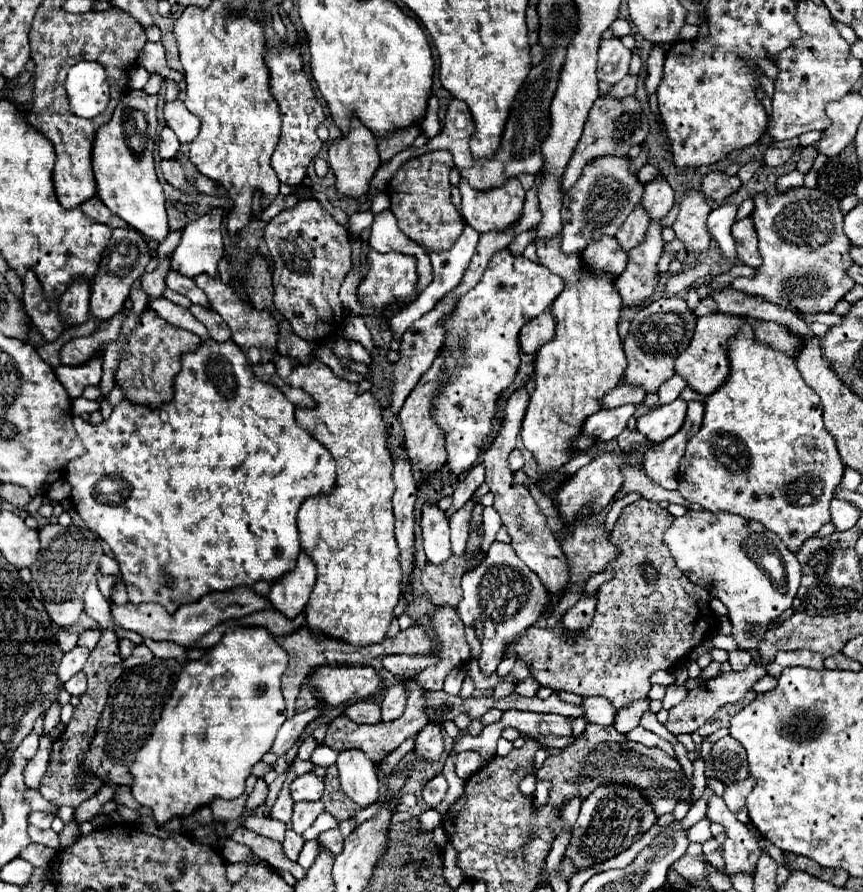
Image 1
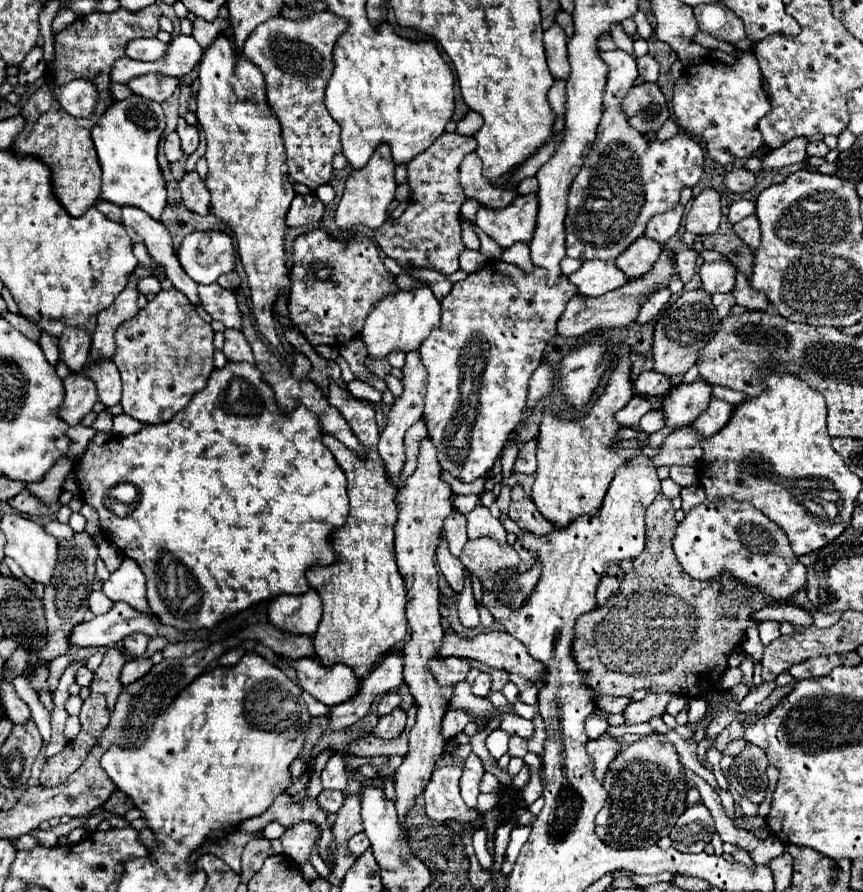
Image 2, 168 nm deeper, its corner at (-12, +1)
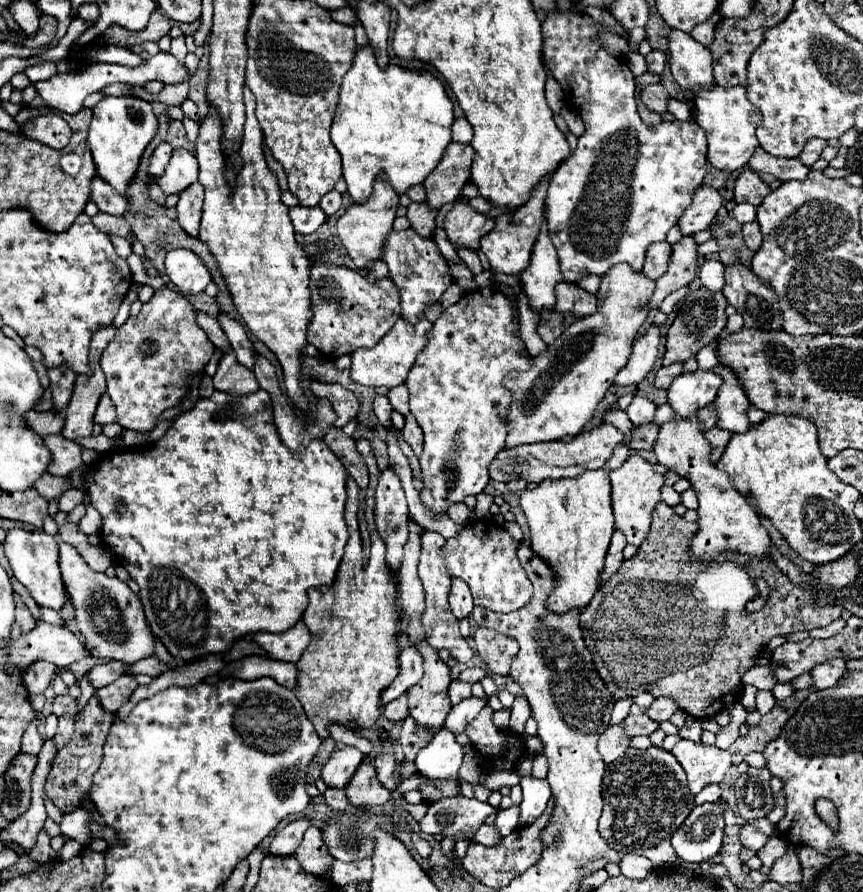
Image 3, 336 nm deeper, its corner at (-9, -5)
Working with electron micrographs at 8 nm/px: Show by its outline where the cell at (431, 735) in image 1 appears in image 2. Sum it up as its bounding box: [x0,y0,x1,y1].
[442,710,472,740]

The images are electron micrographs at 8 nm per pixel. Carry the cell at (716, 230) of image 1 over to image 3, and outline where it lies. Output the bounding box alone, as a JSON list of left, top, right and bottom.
[733,204,757,224]

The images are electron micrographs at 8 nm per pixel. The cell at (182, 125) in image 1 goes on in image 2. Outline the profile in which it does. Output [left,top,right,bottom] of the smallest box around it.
[176,118,200,154]

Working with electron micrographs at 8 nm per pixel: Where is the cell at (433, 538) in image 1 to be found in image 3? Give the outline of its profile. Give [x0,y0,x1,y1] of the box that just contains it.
[449,580,473,620]

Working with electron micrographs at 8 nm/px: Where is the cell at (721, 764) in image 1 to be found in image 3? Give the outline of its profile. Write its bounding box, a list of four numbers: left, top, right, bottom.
[735,768,773,820]

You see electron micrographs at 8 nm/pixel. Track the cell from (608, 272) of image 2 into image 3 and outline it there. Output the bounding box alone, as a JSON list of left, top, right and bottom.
[555,282,597,318]

